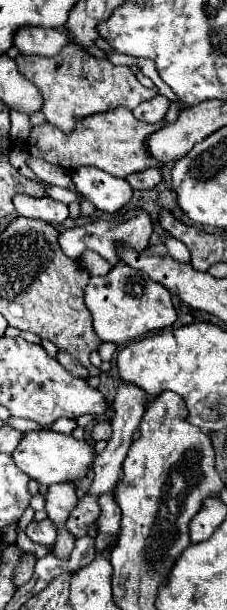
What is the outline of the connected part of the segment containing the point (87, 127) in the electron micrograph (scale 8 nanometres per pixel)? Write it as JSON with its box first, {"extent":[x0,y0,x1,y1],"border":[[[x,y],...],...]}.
{"extent":[29,104,175,178],"border":[[[171,104],[163,122],[159,124],[139,122],[131,114],[131,110],[115,108],[115,110],[79,120],[77,128],[71,134],[65,134],[51,124],[35,126],[29,136],[29,152],[33,158],[45,158],[47,162],[59,164],[67,170],[77,170],[81,166],[95,166],[115,178],[125,178],[139,170],[163,166],[159,164],[159,160],[151,156],[151,152],[147,152],[147,136],[151,136],[151,132],[157,132],[157,128],[163,128],[171,122],[175,122],[175,104]]]}

